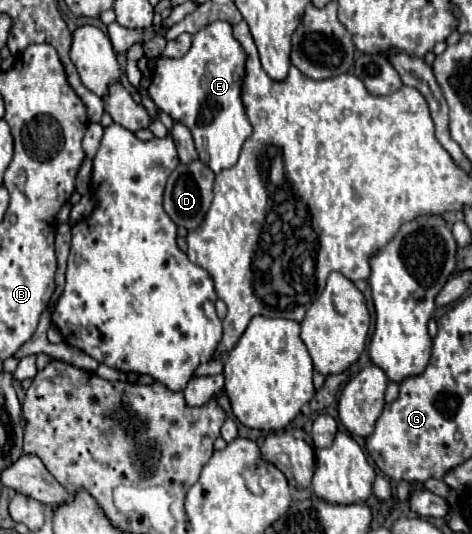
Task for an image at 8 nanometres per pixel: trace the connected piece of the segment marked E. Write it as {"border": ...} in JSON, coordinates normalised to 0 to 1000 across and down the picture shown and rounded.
{"border":[[[449,41],[432,49],[419,64],[411,64],[407,90],[394,105],[360,112],[360,109],[335,109],[331,124],[322,131],[322,154],[314,161],[314,176],[326,187],[335,202],[356,210],[369,228],[386,228],[411,255],[415,281],[424,288],[424,300],[436,303],[436,311],[462,326],[504,303],[504,288],[521,258],[534,251],[534,236],[521,221],[521,199],[513,199],[513,154],[521,142],[521,109],[525,101],[513,94],[508,79],[492,64],[492,49],[483,41]]]}

